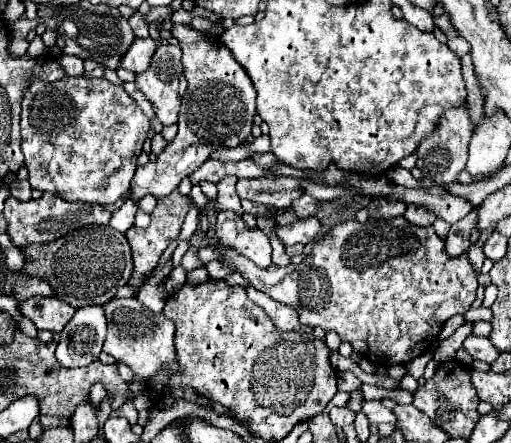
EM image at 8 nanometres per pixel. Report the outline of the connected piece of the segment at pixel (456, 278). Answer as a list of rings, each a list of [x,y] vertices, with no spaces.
[[[395,217],[391,221],[369,219],[367,223],[347,219],[317,239],[313,251],[299,265],[291,263],[287,267],[269,265],[267,269],[261,269],[229,247],[219,243],[213,247],[225,255],[223,263],[233,265],[243,277],[251,281],[257,291],[293,307],[303,325],[335,329],[343,341],[353,345],[355,351],[369,357],[371,363],[383,367],[403,365],[423,355],[425,349],[433,345],[449,317],[469,311],[477,291],[477,273],[469,263],[467,253],[449,257],[445,251],[445,241],[435,233],[433,227],[413,227],[405,217]]]

